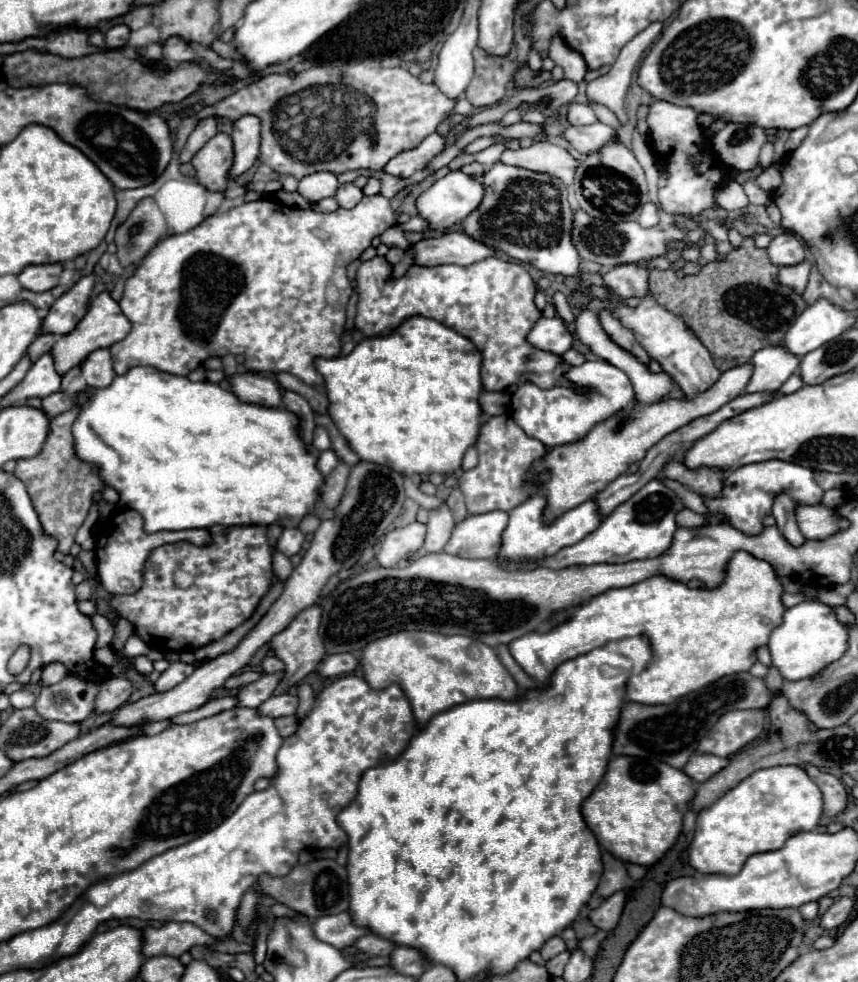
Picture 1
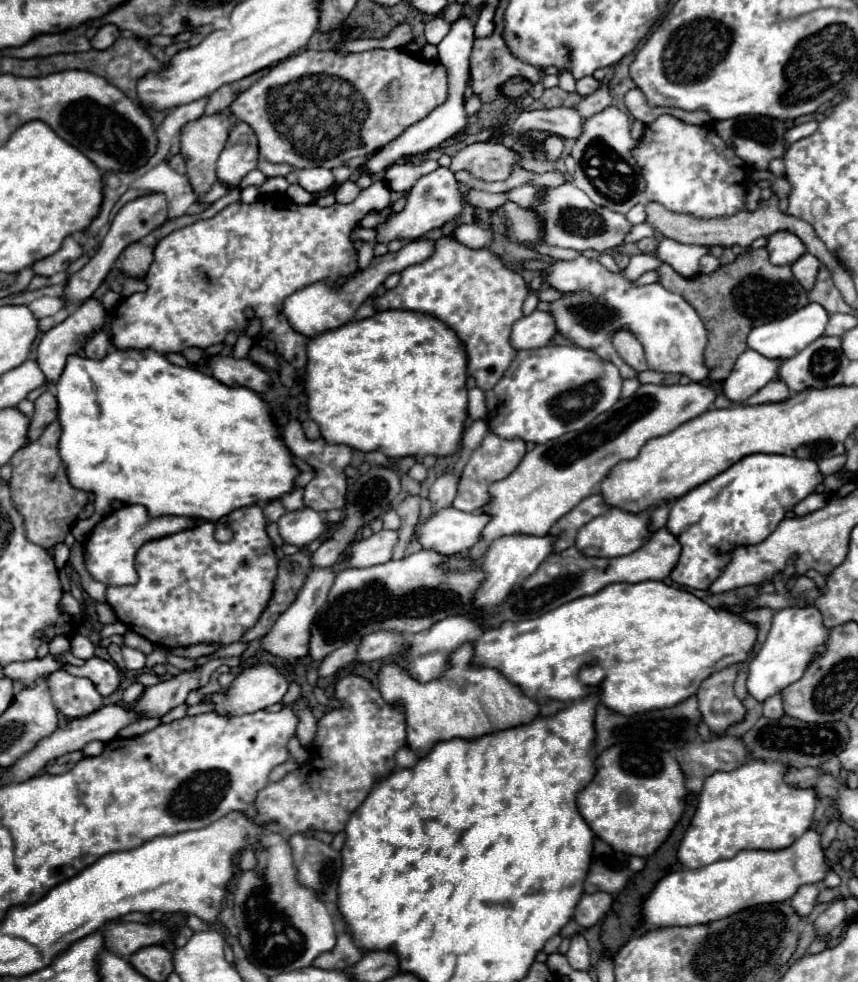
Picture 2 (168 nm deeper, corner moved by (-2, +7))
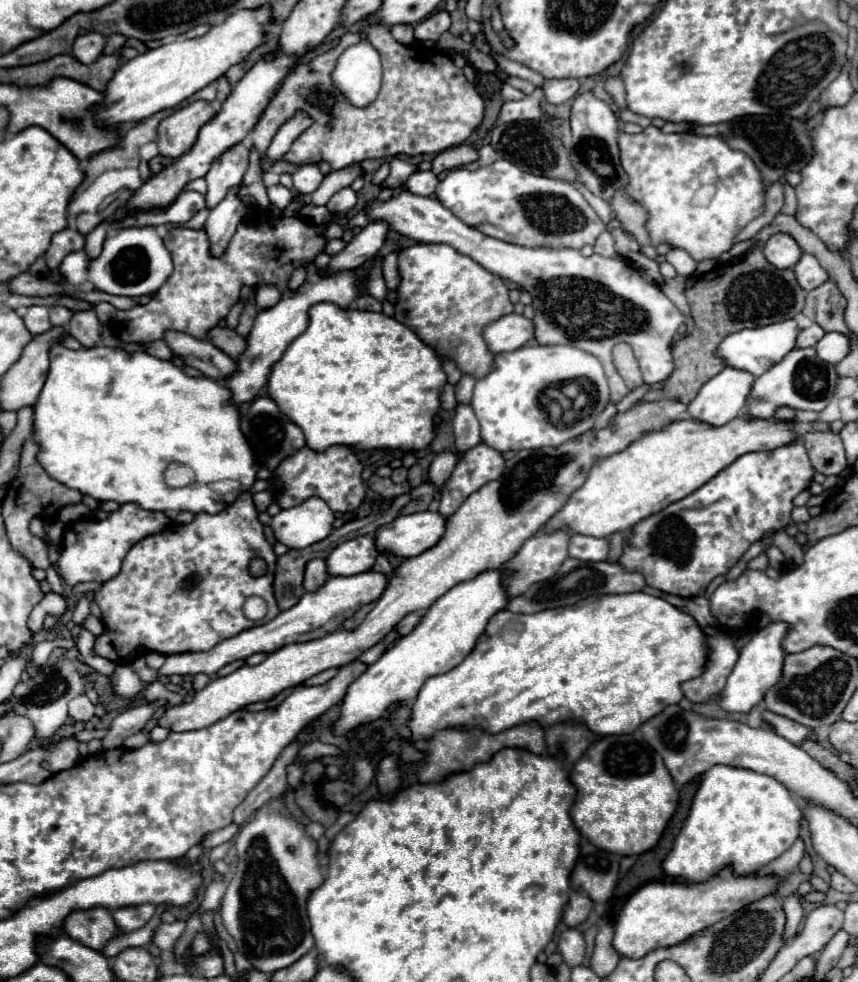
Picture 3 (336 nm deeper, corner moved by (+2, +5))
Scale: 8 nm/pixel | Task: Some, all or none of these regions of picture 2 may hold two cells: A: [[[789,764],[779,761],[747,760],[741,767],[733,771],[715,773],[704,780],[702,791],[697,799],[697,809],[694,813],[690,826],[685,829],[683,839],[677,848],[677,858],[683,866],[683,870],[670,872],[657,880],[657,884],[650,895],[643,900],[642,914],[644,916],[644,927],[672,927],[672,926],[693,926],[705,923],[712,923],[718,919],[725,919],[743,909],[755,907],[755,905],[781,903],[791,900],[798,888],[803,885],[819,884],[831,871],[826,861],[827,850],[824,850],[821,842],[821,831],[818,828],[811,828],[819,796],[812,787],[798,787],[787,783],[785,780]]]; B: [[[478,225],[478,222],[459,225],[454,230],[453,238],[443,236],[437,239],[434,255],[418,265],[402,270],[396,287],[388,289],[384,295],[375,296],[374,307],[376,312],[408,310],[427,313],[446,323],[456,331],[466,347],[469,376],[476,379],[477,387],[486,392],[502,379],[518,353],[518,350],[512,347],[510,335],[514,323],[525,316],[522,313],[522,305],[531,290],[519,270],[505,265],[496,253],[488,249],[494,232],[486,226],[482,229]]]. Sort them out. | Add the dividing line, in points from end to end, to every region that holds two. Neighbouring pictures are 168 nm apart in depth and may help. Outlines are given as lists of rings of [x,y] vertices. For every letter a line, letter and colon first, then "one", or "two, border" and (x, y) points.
A: two, border (811, 828), (782, 848), (743, 849), (730, 858), (716, 860), (696, 868), (683, 868)
B: two, border (453, 238), (471, 248), (487, 248)

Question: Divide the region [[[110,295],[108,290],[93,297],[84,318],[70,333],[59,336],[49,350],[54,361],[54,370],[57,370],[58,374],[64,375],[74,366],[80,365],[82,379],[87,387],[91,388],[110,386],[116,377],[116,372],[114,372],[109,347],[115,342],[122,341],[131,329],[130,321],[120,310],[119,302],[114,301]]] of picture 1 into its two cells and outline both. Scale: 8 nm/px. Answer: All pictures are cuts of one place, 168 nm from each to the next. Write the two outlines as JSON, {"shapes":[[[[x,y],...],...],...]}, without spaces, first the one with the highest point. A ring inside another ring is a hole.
{"shapes":[[[[108,290],[93,297],[84,318],[78,322],[74,330],[59,336],[57,342],[50,348],[49,354],[54,361],[54,370],[57,370],[58,374],[64,375],[74,366],[82,365],[90,352],[98,348],[109,348],[115,342],[122,341],[130,332],[130,321],[122,314],[119,302],[114,301],[110,295]]],[[[98,348],[90,352],[80,366],[82,379],[87,387],[105,388],[116,377],[109,348]]]]}

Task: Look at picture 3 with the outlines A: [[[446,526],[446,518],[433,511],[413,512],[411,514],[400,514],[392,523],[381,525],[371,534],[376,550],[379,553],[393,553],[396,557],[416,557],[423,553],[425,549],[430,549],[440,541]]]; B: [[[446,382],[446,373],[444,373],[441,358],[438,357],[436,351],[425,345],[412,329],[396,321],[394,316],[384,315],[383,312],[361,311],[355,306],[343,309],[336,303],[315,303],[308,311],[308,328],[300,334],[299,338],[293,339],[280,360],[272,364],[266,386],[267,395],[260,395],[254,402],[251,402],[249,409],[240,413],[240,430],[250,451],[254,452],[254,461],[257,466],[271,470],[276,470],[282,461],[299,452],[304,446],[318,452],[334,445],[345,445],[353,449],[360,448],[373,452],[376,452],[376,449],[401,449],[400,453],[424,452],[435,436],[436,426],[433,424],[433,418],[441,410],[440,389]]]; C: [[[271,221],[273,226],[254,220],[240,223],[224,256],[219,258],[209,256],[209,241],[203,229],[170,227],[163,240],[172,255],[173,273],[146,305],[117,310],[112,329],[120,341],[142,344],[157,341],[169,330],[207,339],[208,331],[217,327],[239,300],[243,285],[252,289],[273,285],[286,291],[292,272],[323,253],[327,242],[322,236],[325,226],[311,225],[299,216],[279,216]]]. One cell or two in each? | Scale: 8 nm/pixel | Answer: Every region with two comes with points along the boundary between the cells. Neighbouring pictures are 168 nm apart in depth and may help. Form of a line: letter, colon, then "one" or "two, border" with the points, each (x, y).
A: one
B: two, border (266, 396), (303, 432), (306, 445)
C: one

